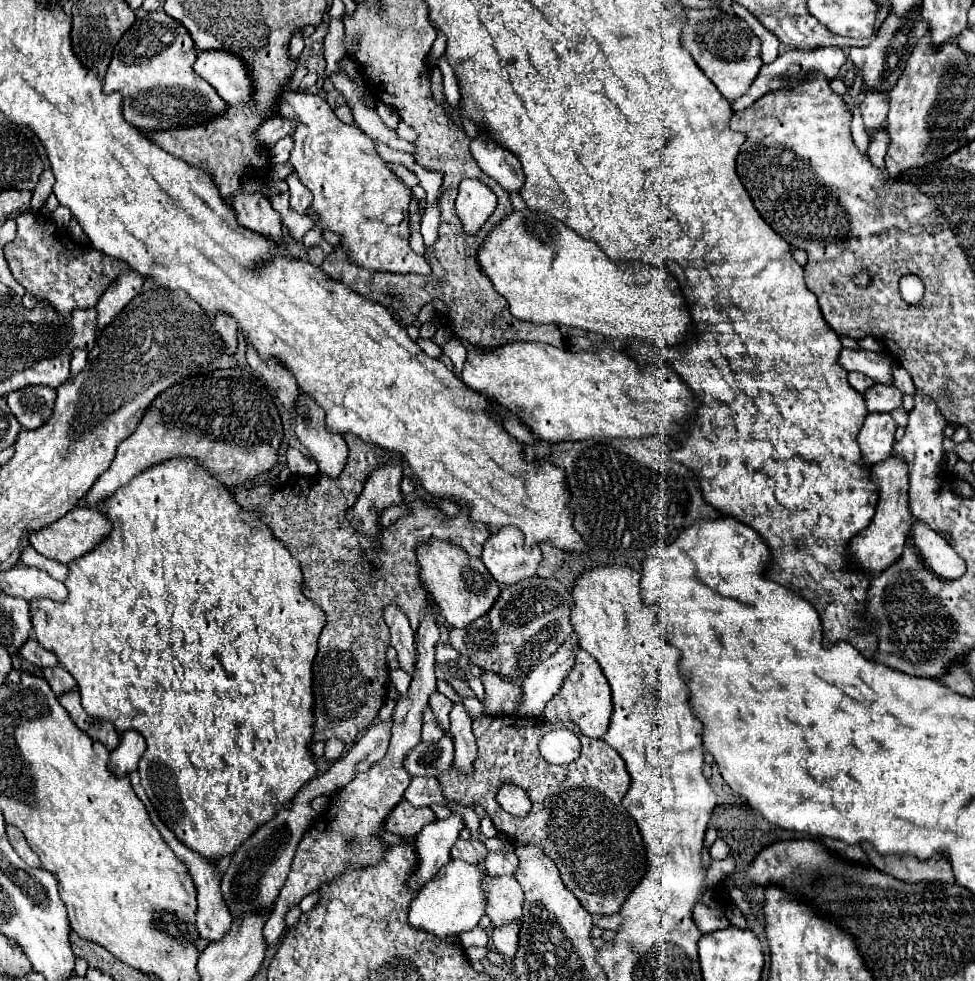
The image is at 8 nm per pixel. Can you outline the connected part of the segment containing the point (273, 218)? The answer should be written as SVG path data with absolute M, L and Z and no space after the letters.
M239 192L233 196L231 206L237 214L237 222L265 238L271 238L275 244L283 240L281 232L281 218L279 214L271 208L269 200L263 198L259 192L255 194L245 194Z

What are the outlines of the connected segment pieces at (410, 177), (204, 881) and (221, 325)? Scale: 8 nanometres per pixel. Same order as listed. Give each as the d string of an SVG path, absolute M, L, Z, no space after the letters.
M389 164L391 168L395 168L395 172L399 174L399 178L403 180L403 184L407 186L410 190L417 184L417 178L415 178L415 174L413 172L409 172L405 166L401 166L401 164Z
M137 770L131 774L131 784L133 784L133 790L139 794L139 798L143 800L143 804L147 806L147 812L149 812L153 824L157 826L157 830L161 832L161 836L165 838L165 842L173 848L173 852L177 854L177 858L187 864L187 868L189 868L189 872L191 872L191 878L193 878L193 882L195 882L195 886L197 886L197 892L199 892L199 896L197 896L197 902L199 902L199 910L197 910L197 930L199 930L199 936L201 936L201 938L207 938L207 940L211 940L211 942L221 940L221 938L229 932L229 926L231 926L231 920L233 920L233 918L231 918L231 914L229 914L229 908L225 906L225 900L221 898L221 874L217 872L215 862L211 862L211 860L203 858L201 854L189 850L189 848L187 848L181 840L177 840L177 836L161 822L155 806L149 802L143 786L139 784L139 772L137 772Z
M217 314L215 328L221 334L221 338L225 340L229 352L233 354L237 350L237 322L235 322L235 318L229 318L227 314Z

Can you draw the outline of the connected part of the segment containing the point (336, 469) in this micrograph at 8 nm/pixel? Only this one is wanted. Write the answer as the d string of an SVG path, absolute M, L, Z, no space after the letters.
M301 392L295 402L293 418L295 432L309 450L311 458L315 458L319 470L331 478L337 478L347 460L347 444L341 434L329 434L325 428L325 410Z

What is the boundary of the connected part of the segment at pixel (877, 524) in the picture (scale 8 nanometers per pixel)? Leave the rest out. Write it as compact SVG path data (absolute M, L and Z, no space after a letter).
M891 454L889 458L885 458L885 462L877 462L871 470L879 484L877 512L871 524L865 530L861 530L857 538L851 540L849 554L853 564L861 566L863 572L875 576L881 574L881 570L887 570L901 556L901 550L913 526L913 518L909 514L909 466L905 466L901 458L893 458Z

